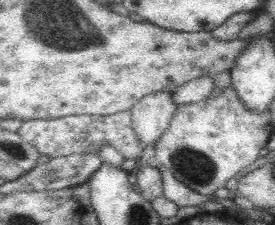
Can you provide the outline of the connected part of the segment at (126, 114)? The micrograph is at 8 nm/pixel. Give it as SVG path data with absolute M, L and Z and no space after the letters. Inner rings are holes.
M130 110L111 115L70 115L50 120L34 119L24 121L17 133L21 140L38 151L39 156L60 158L70 154L96 154L105 146L115 148L126 160L141 159L143 145L132 129Z

